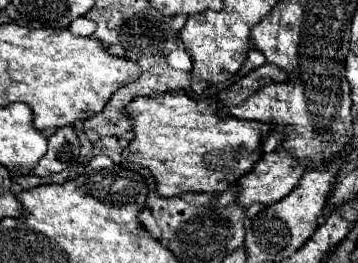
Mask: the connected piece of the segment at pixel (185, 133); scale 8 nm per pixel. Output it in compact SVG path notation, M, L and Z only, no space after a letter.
M261 65L253 73L241 77L231 89L195 101L183 91L165 93L161 99L137 97L127 105L125 115L133 127L133 141L123 151L123 159L147 167L157 183L157 193L161 197L175 197L183 193L221 193L233 185L243 173L247 173L253 163L261 157L261 133L267 137L267 127L257 121L241 121L235 117L213 115L217 103L239 105L261 85L271 81L283 81L279 67Z

